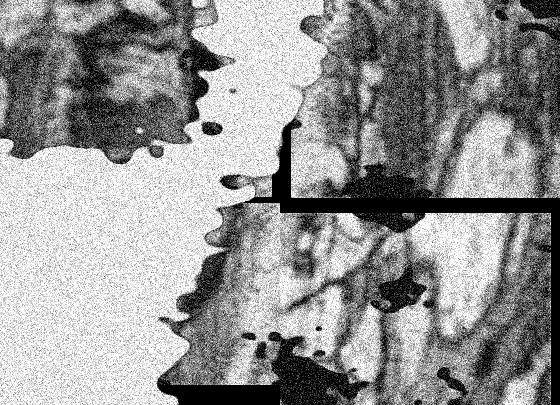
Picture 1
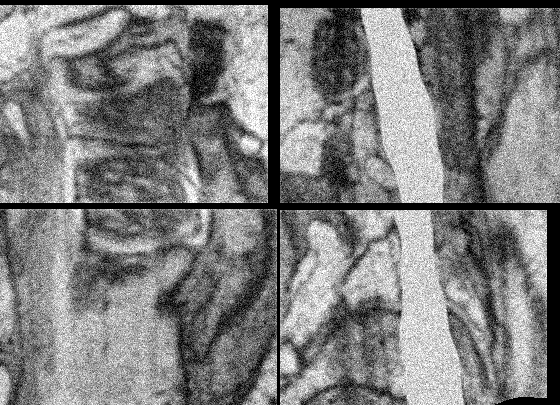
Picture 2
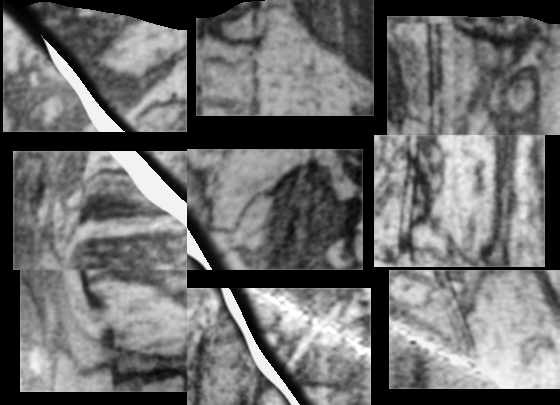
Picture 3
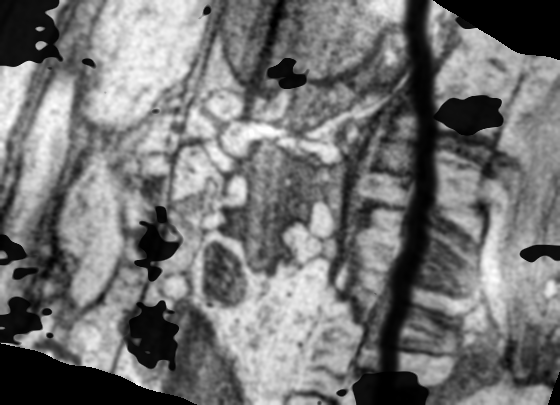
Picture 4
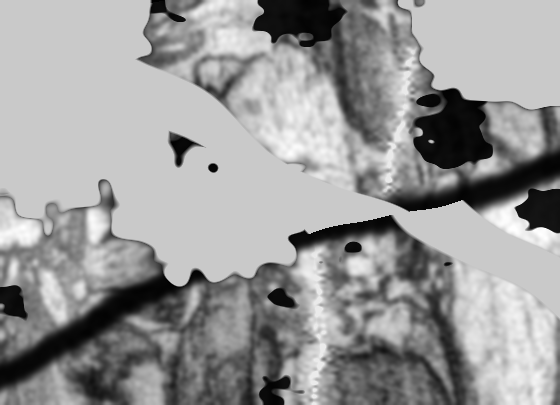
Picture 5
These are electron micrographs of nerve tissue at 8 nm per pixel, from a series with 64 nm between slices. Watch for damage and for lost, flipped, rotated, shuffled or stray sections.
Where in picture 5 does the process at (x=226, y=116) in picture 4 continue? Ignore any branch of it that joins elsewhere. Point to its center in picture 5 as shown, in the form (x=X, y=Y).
(x=396, y=322)

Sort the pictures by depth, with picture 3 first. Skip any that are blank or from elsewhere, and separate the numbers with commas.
3, 4, 5, 2, 1

